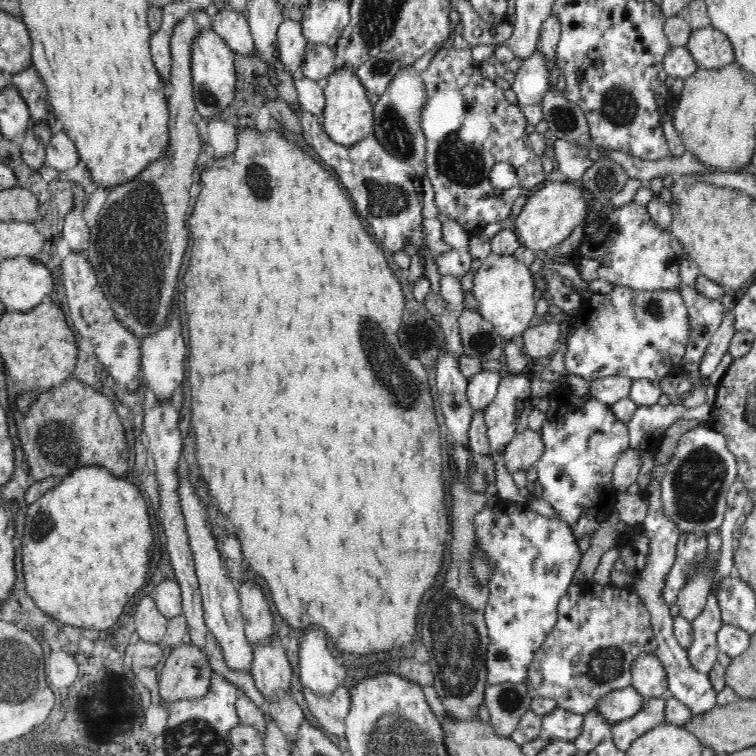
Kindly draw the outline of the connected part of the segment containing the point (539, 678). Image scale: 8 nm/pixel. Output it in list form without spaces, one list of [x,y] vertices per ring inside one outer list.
[[[588,580],[586,583],[576,585],[570,583],[566,594],[559,600],[557,606],[558,618],[553,630],[548,634],[546,641],[541,644],[541,647],[535,652],[532,662],[528,665],[528,672],[525,676],[524,684],[528,689],[529,695],[533,698],[544,697],[553,698],[560,708],[571,710],[575,713],[586,715],[594,706],[597,706],[598,700],[609,692],[618,691],[631,685],[631,666],[639,654],[650,652],[656,655],[657,641],[651,627],[651,616],[648,609],[644,606],[642,599],[637,594],[637,591],[632,588],[618,587],[617,585],[606,583],[600,585],[594,580]]]

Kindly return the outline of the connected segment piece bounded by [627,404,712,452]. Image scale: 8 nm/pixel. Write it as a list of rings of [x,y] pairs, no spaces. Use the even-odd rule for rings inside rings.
[[[703,404],[696,408],[684,408],[684,405],[640,406],[632,420],[627,423],[630,449],[642,452],[654,449],[664,437],[666,430],[677,420],[697,420],[707,423],[711,419],[711,406]]]

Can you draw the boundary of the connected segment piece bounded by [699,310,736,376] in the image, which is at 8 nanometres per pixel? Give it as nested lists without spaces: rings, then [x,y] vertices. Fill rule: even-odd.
[[[725,310],[725,312],[721,325],[712,336],[711,343],[708,344],[707,353],[700,366],[700,375],[713,376],[723,357],[729,353],[730,342],[736,329],[734,329],[734,313],[730,310]]]

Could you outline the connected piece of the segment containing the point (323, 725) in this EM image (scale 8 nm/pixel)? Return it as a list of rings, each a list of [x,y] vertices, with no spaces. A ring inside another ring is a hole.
[[[338,686],[332,696],[316,696],[304,687],[310,712],[317,720],[319,728],[327,734],[346,739],[345,718],[350,708],[350,693],[347,687]]]

